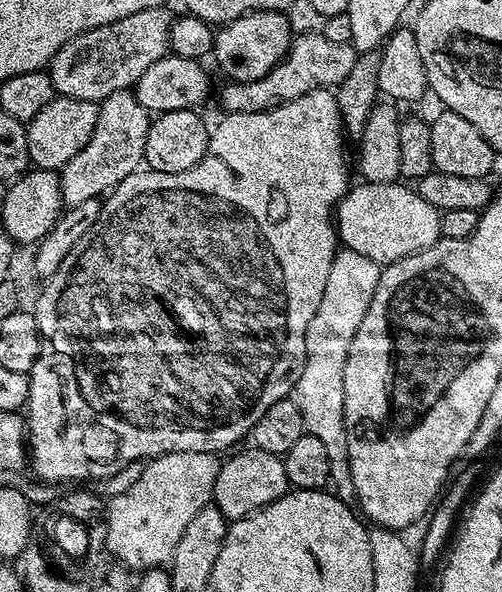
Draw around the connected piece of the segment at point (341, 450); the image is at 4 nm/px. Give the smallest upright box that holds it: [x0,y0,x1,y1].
[292,248,383,502]

